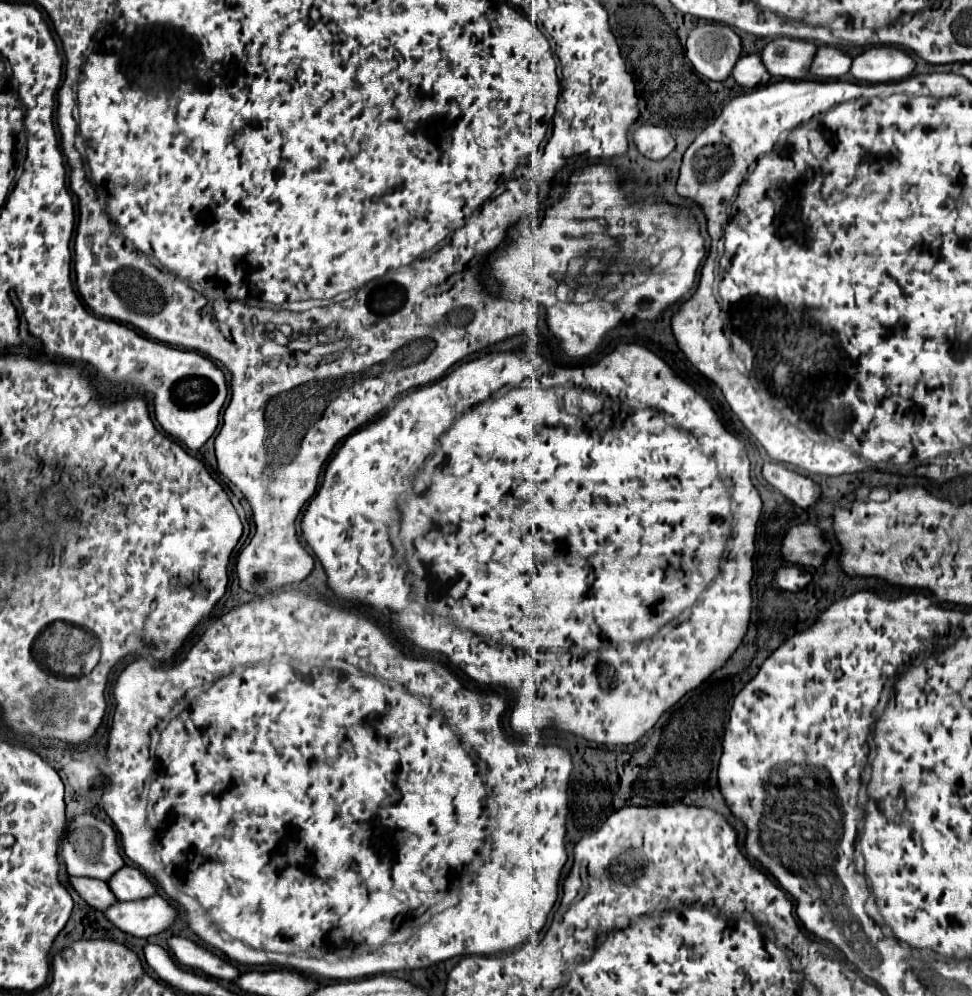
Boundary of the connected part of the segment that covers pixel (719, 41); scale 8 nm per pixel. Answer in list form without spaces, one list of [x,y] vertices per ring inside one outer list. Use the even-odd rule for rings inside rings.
[[[723,24],[695,28],[687,38],[687,56],[695,70],[709,80],[727,80],[741,58],[741,38]]]

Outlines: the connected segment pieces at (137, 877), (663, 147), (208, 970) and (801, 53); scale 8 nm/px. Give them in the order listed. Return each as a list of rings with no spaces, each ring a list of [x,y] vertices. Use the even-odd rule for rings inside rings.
[[[125,866],[111,880],[109,888],[117,896],[117,900],[143,900],[147,896],[157,894],[153,882],[137,868]]]
[[[653,124],[639,126],[633,134],[633,140],[639,152],[651,160],[663,160],[675,148],[675,138],[671,136],[671,132],[667,132],[665,128],[653,126]]]
[[[173,936],[169,940],[169,948],[175,954],[175,958],[193,970],[199,970],[211,978],[217,980],[235,980],[235,976],[241,976],[241,970],[229,962],[227,958],[217,956],[215,952],[211,952],[205,946],[199,946],[197,942],[183,938],[183,936]]]
[[[775,38],[771,40],[761,58],[771,76],[803,80],[807,76],[807,68],[811,66],[811,56],[815,56],[817,44],[793,40],[793,38]]]

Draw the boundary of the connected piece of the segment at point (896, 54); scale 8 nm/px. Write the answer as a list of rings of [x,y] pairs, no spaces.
[[[871,46],[853,60],[851,76],[859,82],[881,84],[907,78],[915,70],[915,60],[897,46]]]

